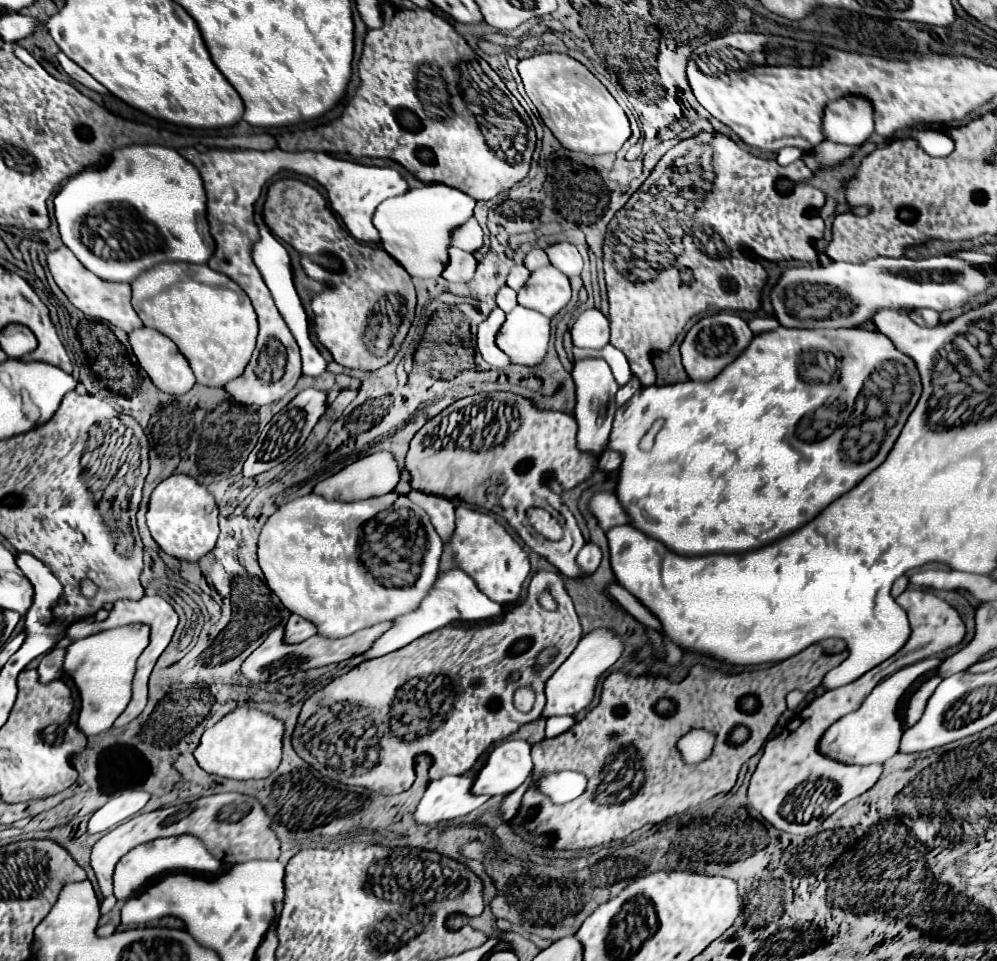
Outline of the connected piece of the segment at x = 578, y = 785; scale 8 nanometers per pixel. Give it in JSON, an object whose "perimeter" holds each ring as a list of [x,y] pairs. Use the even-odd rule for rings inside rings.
{"perimeter":[[[561,771],[561,773],[547,775],[537,785],[547,797],[553,799],[553,803],[561,805],[561,803],[577,799],[585,791],[587,777],[581,773],[573,773],[573,771]]]}

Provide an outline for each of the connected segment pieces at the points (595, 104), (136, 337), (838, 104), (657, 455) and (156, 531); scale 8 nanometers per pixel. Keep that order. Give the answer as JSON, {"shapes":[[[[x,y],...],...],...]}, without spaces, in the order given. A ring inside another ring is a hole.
{"shapes":[[[[539,53],[521,59],[519,75],[525,93],[537,107],[543,123],[553,131],[563,147],[587,155],[615,153],[629,139],[629,119],[605,85],[577,59],[563,53]]],[[[141,327],[141,329],[129,333],[129,343],[133,347],[133,353],[135,353],[139,365],[147,371],[147,375],[151,377],[151,381],[161,391],[173,393],[173,395],[181,395],[181,393],[187,393],[195,385],[195,375],[193,375],[189,363],[187,363],[187,359],[173,345],[173,341],[169,341],[169,337],[165,337],[163,333],[155,331],[155,329]]],[[[845,95],[825,107],[827,139],[861,145],[873,135],[873,103],[863,95]]],[[[777,327],[775,331],[755,335],[743,355],[721,371],[717,379],[641,387],[619,407],[609,437],[609,449],[623,455],[617,497],[629,513],[633,527],[663,541],[679,555],[753,551],[797,531],[877,469],[889,455],[919,397],[921,377],[915,361],[879,331]],[[815,351],[831,353],[837,359],[837,369],[827,383],[805,381],[799,371],[801,359]],[[659,417],[665,419],[665,425],[657,433],[653,449],[641,451],[639,441]],[[803,417],[805,441],[799,433]]],[[[171,475],[169,479],[161,481],[151,493],[147,525],[151,537],[167,555],[183,561],[199,561],[217,543],[219,537],[217,515],[219,515],[217,503],[203,485],[199,485],[189,475]]]]}

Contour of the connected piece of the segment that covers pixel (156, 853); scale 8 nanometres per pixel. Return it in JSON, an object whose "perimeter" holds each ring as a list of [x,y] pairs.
{"perimeter":[[[177,835],[165,837],[157,841],[149,841],[131,849],[115,867],[115,897],[119,901],[129,899],[135,891],[139,891],[147,881],[157,875],[173,873],[173,871],[189,871],[189,873],[217,873],[221,863],[207,851],[205,843],[195,835]]]}

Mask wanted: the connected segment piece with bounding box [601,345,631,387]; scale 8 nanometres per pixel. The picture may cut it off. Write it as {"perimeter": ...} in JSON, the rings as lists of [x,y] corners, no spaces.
{"perimeter":[[[607,345],[607,347],[601,351],[601,355],[603,355],[605,361],[609,363],[609,367],[611,367],[611,371],[613,371],[613,375],[615,375],[619,387],[627,385],[629,379],[631,379],[631,369],[629,369],[629,363],[627,363],[627,357],[625,357],[617,347],[613,347],[613,345]]]}

